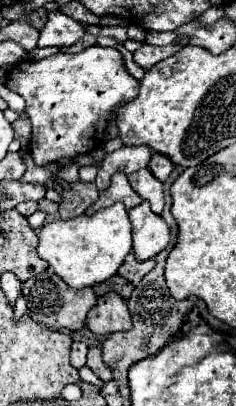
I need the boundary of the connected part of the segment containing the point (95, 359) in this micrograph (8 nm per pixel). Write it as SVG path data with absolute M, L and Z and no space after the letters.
M92 345L88 349L88 363L86 363L102 381L112 379L112 369L102 361L102 349L98 345Z

